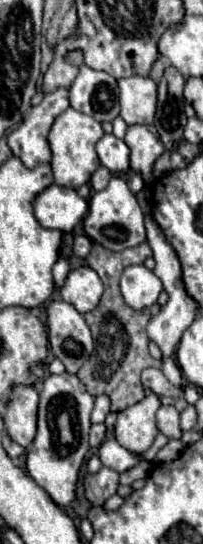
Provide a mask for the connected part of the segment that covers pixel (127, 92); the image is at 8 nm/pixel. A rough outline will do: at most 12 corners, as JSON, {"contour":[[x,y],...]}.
{"contour":[[129,76],[117,82],[121,118],[151,124],[157,84]]}

